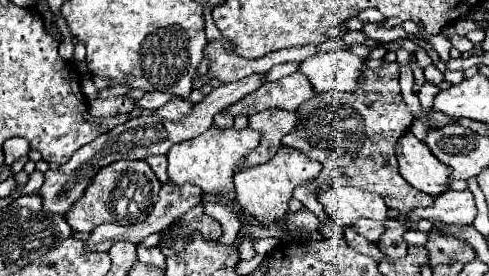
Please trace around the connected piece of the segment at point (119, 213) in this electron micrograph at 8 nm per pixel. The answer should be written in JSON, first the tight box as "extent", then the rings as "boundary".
{"extent":[67,161,161,233],"boundary":[[[115,161],[103,167],[89,187],[85,189],[83,197],[69,209],[67,223],[73,231],[89,233],[93,227],[101,223],[119,223],[119,225],[135,225],[143,221],[149,211],[157,203],[157,193],[161,189],[159,179],[151,171],[145,161]]]}

